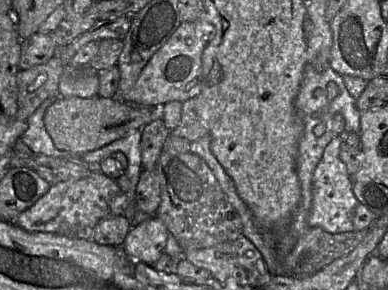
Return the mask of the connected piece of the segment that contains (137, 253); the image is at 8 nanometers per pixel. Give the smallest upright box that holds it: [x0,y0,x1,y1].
[122,215,169,265]

